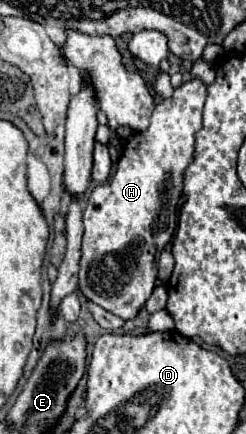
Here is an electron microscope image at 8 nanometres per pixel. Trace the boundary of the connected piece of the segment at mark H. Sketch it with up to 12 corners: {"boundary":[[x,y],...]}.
{"boundary":[[207,86],[155,106],[83,210],[79,290],[131,320],[155,290]]}

